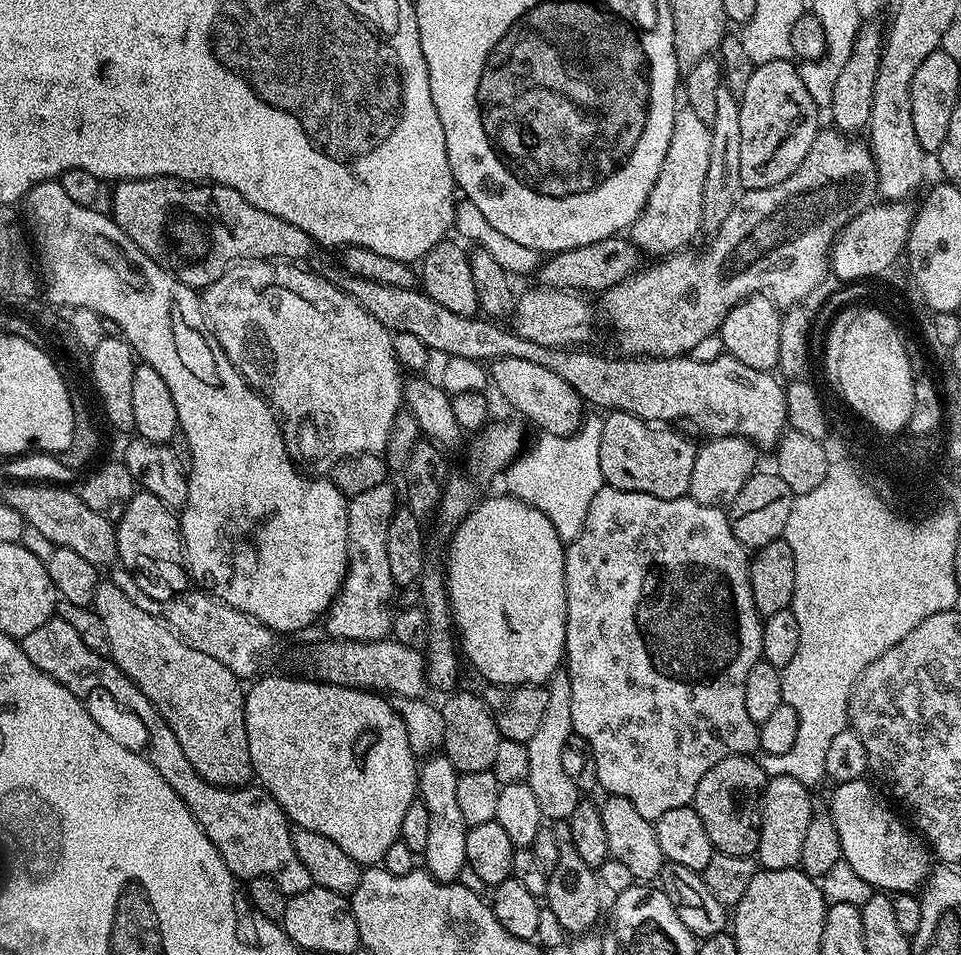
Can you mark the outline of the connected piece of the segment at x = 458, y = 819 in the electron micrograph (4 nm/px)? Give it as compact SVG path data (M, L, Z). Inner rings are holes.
M433 754L418 768L418 798L430 810L430 834L426 850L422 853L422 864L435 880L443 884L459 881L460 871L467 865L466 834L469 825L462 818L458 806L458 773L456 767L443 754Z

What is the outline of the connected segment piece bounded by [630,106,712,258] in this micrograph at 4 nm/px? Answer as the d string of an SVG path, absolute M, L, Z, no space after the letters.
M677 107L674 134L670 134L670 146L666 150L662 170L650 190L646 206L630 229L632 243L645 253L653 252L656 258L675 254L691 245L688 243L701 231L702 196L706 169L710 167L711 133L709 121L698 118L690 107Z

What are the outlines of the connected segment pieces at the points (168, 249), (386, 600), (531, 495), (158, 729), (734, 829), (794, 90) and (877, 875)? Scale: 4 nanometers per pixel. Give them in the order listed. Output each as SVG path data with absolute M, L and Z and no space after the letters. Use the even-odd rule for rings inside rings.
M151 176L145 180L122 180L112 192L112 221L146 253L155 264L177 276L186 286L197 290L209 288L233 262L249 260L278 260L304 262L314 249L313 240L298 226L258 210L238 190L211 182L177 180L175 176Z
M385 482L382 486L374 486L374 490L365 490L348 500L348 569L336 601L330 605L322 620L322 625L328 631L325 633L331 639L374 642L389 639L392 635L393 600L398 585L390 574L390 554L386 554L386 546L390 538L390 522L398 507L396 496L398 500L397 489L395 492L391 483Z
M585 415L584 423L573 436L549 436L547 434L537 435L537 440L525 447L520 455L508 465L506 477L508 476L507 491L518 497L522 502L542 510L550 522L554 522L554 530L558 530L561 540L571 542L578 538L578 534L584 529L586 522L586 510L590 510L590 502L594 502L594 494L598 494L600 488L605 487L602 466L600 465L600 443L602 442L603 419L598 415Z
M59 618L42 622L38 630L26 634L19 641L19 646L42 674L66 686L70 694L88 698L91 692L100 690L114 703L121 704L126 711L133 712L140 719L140 724L148 735L146 755L149 762L154 770L158 770L158 774L162 774L162 778L166 778L170 790L174 790L174 794L178 794L178 798L186 802L190 814L194 814L206 838L210 838L218 854L222 854L222 862L226 862L226 866L237 878L247 882L265 876L278 882L278 886L282 886L288 896L297 896L313 887L306 866L302 866L302 861L294 850L293 825L275 798L259 786L223 788L206 782L206 778L202 778L202 774L198 774L198 770L190 766L190 758L186 758L178 738L174 738L174 730L170 730L150 698L146 698L146 694L138 690L136 683L111 658L90 650L90 646L86 646L86 642L78 638L70 622Z
M747 756L722 758L698 782L694 807L716 852L752 856L760 841L760 801L764 799L764 785L770 777L759 759Z
M779 60L757 64L746 82L746 90L738 97L740 102L740 121L742 122L742 165L741 189L765 188L782 182L810 154L816 136L822 130L820 124L821 109L806 90L805 83L799 77L799 70L792 60Z
M867 779L842 782L831 789L830 815L834 830L838 830L838 842L842 842L842 859L874 890L884 894L915 893L925 887L930 875L929 849L907 823L900 821L901 813L876 793L877 785L868 783Z

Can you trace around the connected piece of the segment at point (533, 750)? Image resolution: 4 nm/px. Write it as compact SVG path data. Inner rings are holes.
M567 675L553 676L547 689L546 711L542 722L539 723L534 738L530 738L527 742L530 774L526 782L530 790L534 790L534 798L538 801L541 817L548 822L564 822L574 814L574 806L578 806L582 799L578 786L574 786L570 774L566 774L562 766L562 750L567 746L568 739L574 735L570 718L570 682Z

